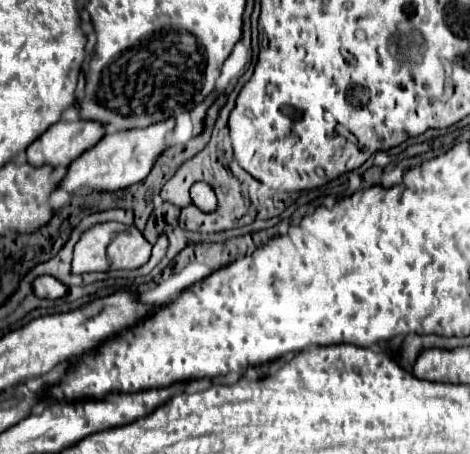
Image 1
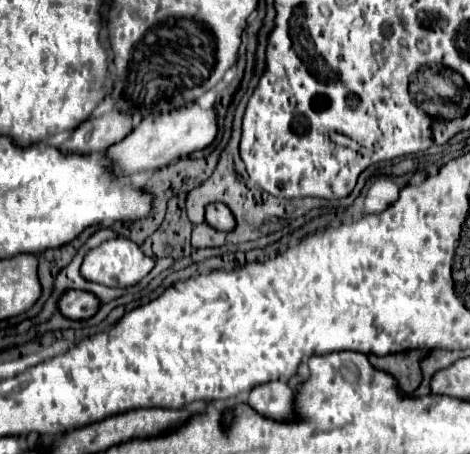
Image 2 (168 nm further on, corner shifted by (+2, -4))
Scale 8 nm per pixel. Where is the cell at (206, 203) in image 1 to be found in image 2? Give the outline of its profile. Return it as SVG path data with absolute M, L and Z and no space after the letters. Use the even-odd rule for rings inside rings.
M224 203L206 205L206 223L218 231L230 231L234 227L234 215Z

